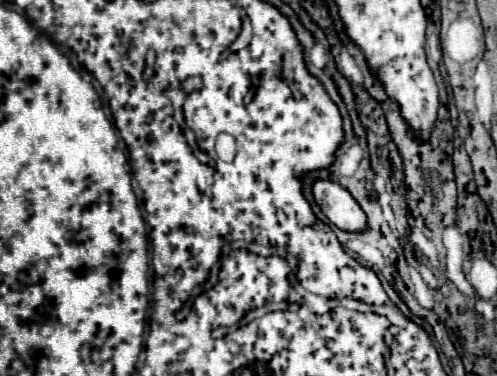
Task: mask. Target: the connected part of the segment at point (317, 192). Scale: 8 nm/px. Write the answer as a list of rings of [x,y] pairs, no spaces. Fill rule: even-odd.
[[[317,180],[313,186],[315,202],[321,206],[321,212],[345,232],[361,232],[367,226],[365,212],[357,204],[357,200],[337,182]]]

